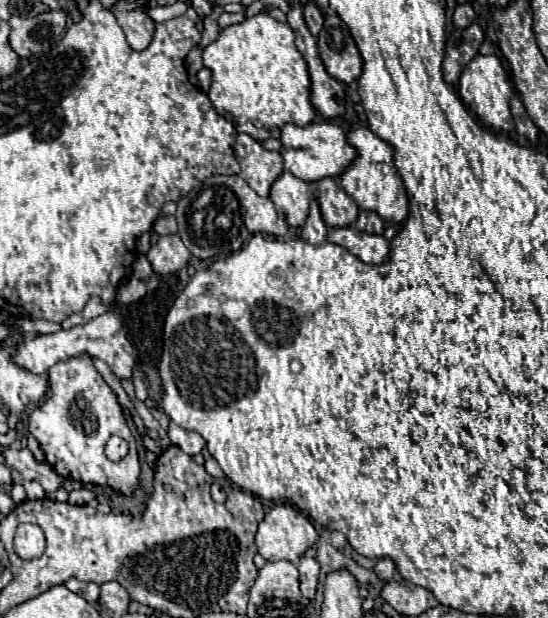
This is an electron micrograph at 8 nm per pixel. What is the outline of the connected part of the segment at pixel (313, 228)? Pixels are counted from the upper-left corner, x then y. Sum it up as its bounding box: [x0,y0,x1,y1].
[302,198,328,244]

